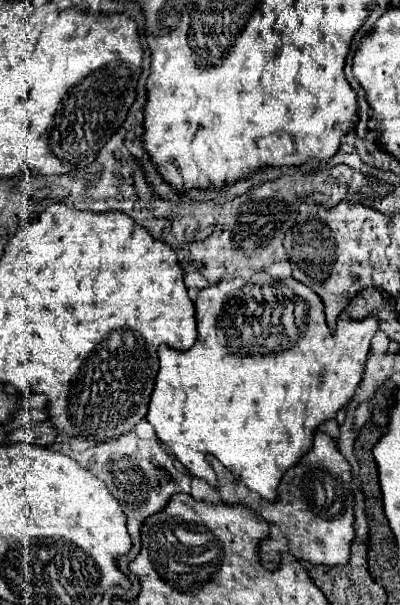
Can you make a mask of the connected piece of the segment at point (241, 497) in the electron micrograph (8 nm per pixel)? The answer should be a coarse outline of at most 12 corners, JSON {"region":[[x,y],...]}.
{"region":[[336,440],[314,446],[270,504],[216,464],[220,498],[270,522],[260,558],[350,560],[354,494]]}

